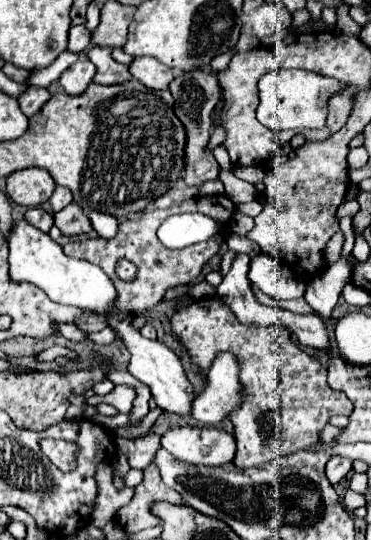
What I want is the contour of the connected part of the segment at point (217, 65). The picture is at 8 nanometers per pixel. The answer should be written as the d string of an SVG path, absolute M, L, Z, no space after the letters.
M228 50L228 52L225 52L224 54L219 54L218 56L215 56L210 64L212 71L217 74L225 70L228 67L228 64L232 57L232 50Z

